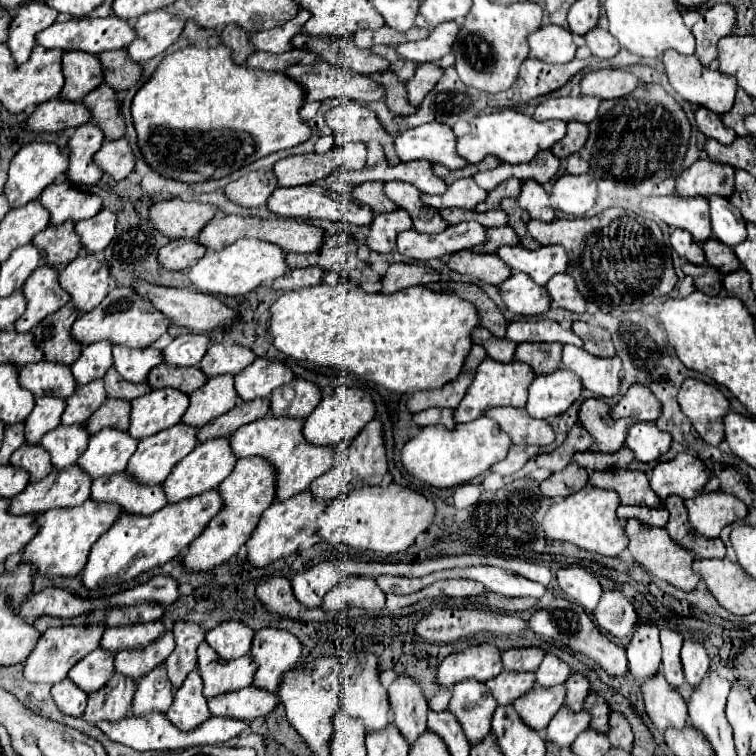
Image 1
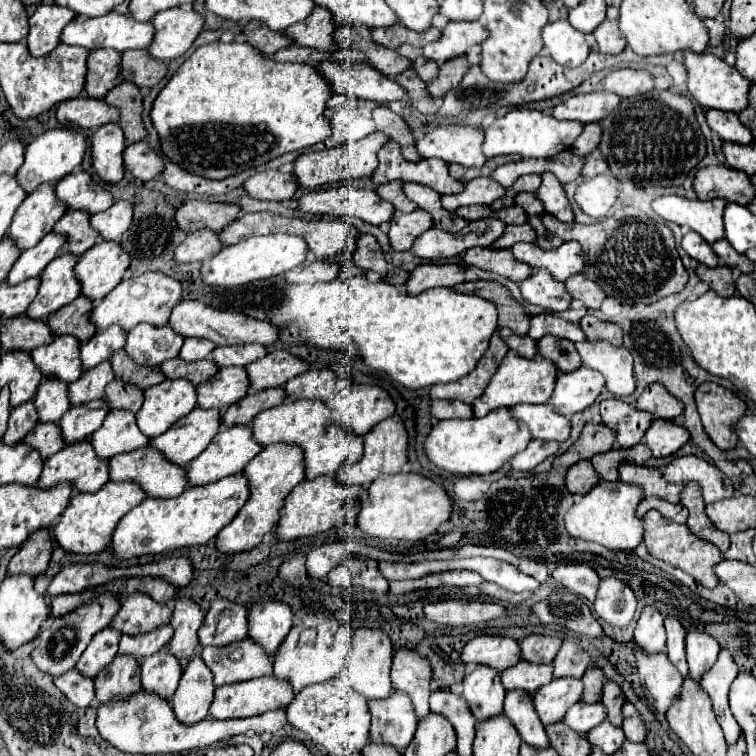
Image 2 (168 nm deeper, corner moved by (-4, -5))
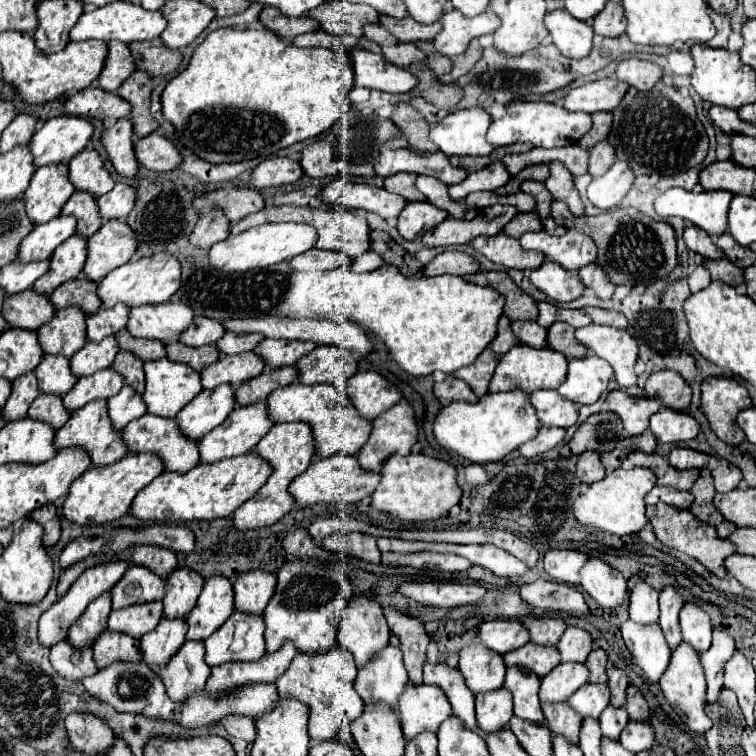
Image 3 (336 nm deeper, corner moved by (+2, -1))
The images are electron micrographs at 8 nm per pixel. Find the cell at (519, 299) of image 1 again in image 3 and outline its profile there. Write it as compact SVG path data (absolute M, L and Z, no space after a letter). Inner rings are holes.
M545 261L539 269L531 271L529 279L539 291L543 291L547 297L551 297L557 303L569 303L581 297L585 289L575 273L561 269L561 265L553 261Z

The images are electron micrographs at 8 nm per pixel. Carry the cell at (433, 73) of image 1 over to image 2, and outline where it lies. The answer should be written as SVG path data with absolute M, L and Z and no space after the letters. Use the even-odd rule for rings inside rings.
M455 57L451 61L447 61L441 69L439 69L439 77L435 81L431 81L427 87L429 87L429 93L433 99L441 99L447 91L455 89L463 75L469 71L469 63L467 63L467 57Z

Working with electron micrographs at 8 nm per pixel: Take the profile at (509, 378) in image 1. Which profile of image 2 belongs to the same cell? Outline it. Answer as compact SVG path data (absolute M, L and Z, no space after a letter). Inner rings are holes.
M509 351L501 361L497 373L491 377L485 393L473 401L473 413L475 417L483 417L499 407L513 407L519 403L547 403L549 397L553 395L555 379L557 379L557 367L553 361L539 355L535 359L525 359L519 353Z

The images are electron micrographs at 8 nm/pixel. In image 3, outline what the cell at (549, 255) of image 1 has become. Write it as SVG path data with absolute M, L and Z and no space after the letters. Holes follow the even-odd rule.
M569 229L561 237L553 237L543 231L525 233L519 241L523 249L541 251L547 259L559 263L567 271L577 271L593 263L597 257L597 247L593 239L579 229Z

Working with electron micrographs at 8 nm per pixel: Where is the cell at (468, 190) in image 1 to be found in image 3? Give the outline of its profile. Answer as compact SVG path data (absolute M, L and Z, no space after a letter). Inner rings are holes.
M493 161L485 169L469 173L465 181L449 187L449 197L453 197L453 201L463 201L473 191L495 191L503 187L507 181L509 181L509 173L505 171L503 163Z

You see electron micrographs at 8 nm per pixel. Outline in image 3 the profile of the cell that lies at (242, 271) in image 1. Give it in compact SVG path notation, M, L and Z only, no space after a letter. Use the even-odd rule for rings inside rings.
M265 223L251 227L239 235L229 235L225 241L215 243L209 249L209 265L225 273L243 273L249 269L263 269L281 261L291 261L295 255L301 255L315 247L317 233L305 223Z

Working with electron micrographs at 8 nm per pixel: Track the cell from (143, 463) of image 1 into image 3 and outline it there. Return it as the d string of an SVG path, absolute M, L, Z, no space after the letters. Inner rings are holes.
M225 383L211 391L201 391L189 405L185 405L177 413L175 421L185 437L189 437L191 441L199 441L211 429L221 425L233 407L233 387Z

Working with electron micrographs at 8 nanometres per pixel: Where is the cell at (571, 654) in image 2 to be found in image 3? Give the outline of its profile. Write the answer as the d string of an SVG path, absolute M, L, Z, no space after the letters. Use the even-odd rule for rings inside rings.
M567 627L567 631L563 633L557 649L559 649L563 663L567 663L567 661L585 663L587 655L593 649L593 639L587 631L583 631L579 627Z

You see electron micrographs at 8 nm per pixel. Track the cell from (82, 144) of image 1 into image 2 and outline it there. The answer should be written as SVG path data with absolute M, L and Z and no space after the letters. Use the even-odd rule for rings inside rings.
M119 123L103 125L93 133L93 141L91 141L93 169L105 183L117 183L125 177L123 171L125 147L127 143Z

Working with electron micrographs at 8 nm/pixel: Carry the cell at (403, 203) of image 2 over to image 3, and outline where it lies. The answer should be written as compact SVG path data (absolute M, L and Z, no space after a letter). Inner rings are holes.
M397 173L397 175L387 177L383 187L387 191L391 191L391 193L397 193L397 195L405 197L407 203L411 203L411 201L425 201L425 195L421 195L415 189L415 179L417 179L417 175L413 175L413 173Z

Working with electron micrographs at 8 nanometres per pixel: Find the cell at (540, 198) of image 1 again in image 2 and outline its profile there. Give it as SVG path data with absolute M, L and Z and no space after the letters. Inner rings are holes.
M543 173L543 183L541 183L539 191L537 191L537 197L543 201L545 213L555 215L563 223L573 221L571 203L569 203L569 199L565 195L565 189L551 173Z

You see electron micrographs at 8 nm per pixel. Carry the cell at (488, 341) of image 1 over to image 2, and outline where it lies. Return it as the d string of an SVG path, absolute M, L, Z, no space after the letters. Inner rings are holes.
M507 327L501 329L501 335L503 335L503 339L507 341L509 349L521 353L523 357L533 359L533 357L537 355L537 341L531 339L529 335L517 335L517 333L513 333L513 331L507 329Z

